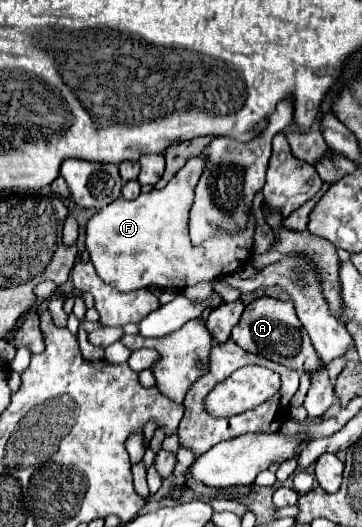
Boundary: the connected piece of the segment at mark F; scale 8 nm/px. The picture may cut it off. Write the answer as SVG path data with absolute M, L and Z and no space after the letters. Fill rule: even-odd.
M201 156L189 158L163 190L139 194L135 200L119 198L99 210L87 222L85 250L91 256L97 276L105 284L121 292L147 288L151 284L185 288L203 280L213 280L217 276L223 278L235 272L245 260L249 260L249 252L253 252L253 216L249 218L245 232L219 232L217 236L205 240L201 246L191 244L187 234L187 218L193 204L193 188L201 176L201 168Z

